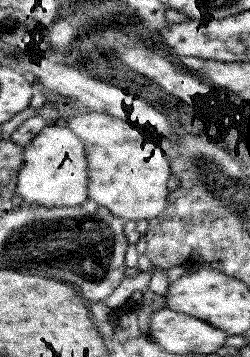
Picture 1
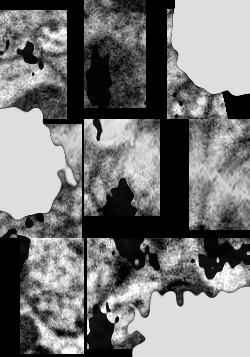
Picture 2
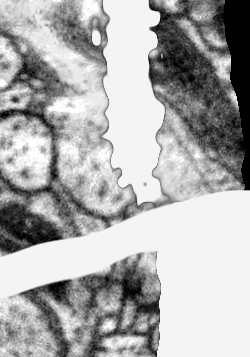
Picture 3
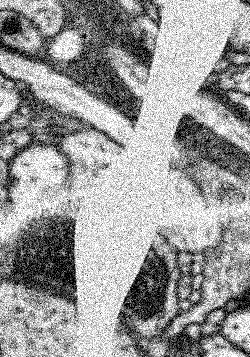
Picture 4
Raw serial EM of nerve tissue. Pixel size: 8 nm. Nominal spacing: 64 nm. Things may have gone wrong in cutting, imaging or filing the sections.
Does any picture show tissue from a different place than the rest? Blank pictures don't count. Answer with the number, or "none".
2

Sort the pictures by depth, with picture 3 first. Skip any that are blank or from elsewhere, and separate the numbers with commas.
3, 4, 1

